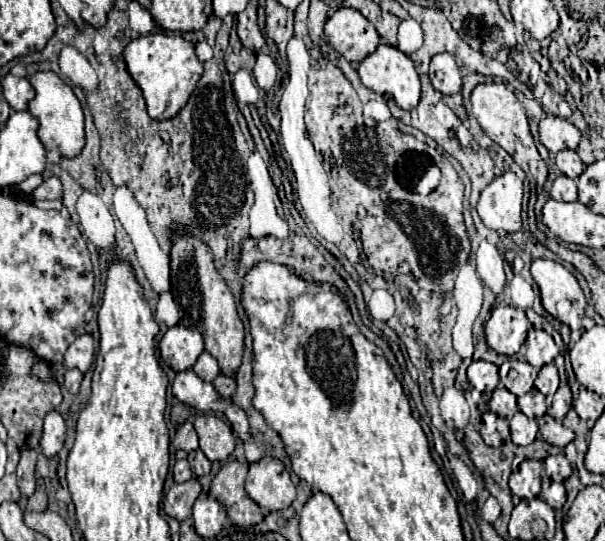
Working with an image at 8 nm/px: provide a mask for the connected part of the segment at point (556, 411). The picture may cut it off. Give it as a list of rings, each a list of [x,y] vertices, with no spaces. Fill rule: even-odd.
[[[562,372],[560,374],[560,388],[558,392],[554,394],[554,400],[548,408],[548,414],[554,418],[554,420],[562,420],[566,416],[566,412],[572,408],[572,392],[570,392],[570,386],[566,382],[566,374]]]

